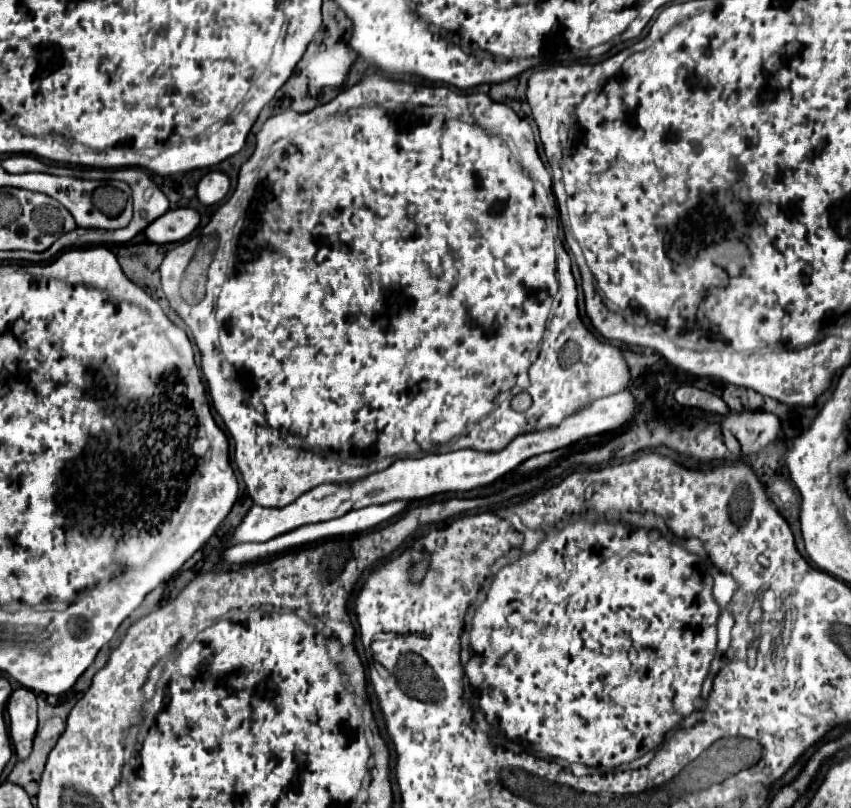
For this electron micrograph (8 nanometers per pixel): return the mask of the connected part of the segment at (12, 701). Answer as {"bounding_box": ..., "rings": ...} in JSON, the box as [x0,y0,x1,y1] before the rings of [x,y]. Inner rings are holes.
{"bounding_box":[7,687,37,759],"rings":[[[21,687],[11,693],[7,701],[7,715],[11,727],[11,739],[15,755],[27,759],[33,745],[33,735],[37,729],[37,699],[35,693]]]}

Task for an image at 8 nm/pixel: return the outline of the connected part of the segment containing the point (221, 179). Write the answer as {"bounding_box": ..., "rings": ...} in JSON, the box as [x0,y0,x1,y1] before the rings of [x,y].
{"bounding_box":[197,171,229,205],"rings":[[[209,171],[197,185],[197,199],[203,205],[219,203],[229,191],[229,177],[221,171]]]}

